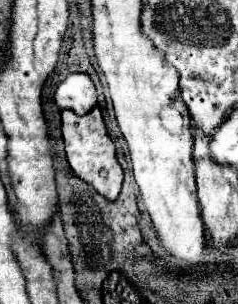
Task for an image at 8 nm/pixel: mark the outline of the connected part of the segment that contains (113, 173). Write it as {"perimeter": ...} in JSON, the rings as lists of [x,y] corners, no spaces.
{"perimeter":[[[94,107],[90,113],[82,117],[72,113],[70,109],[64,109],[62,111],[62,135],[64,135],[64,145],[66,145],[66,159],[72,171],[76,173],[76,177],[92,185],[108,201],[116,201],[120,187],[122,187],[124,171],[116,159],[116,147],[106,131],[100,109]]]}

